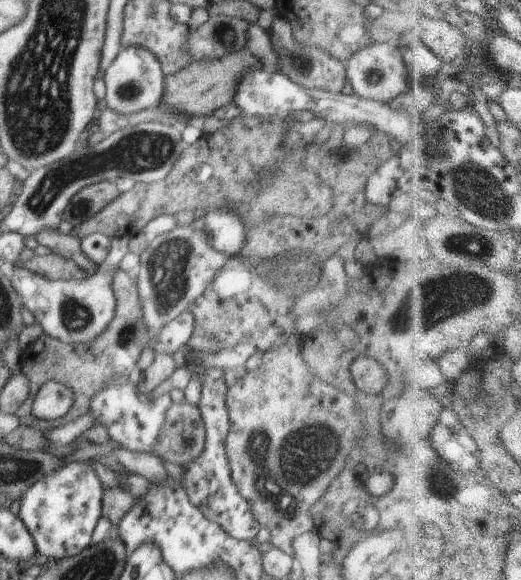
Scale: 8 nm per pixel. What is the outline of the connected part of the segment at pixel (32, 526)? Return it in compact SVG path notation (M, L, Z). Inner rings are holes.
M73 461L39 478L20 499L20 520L31 534L36 550L50 560L71 557L91 545L94 528L102 514L102 488L92 466Z

